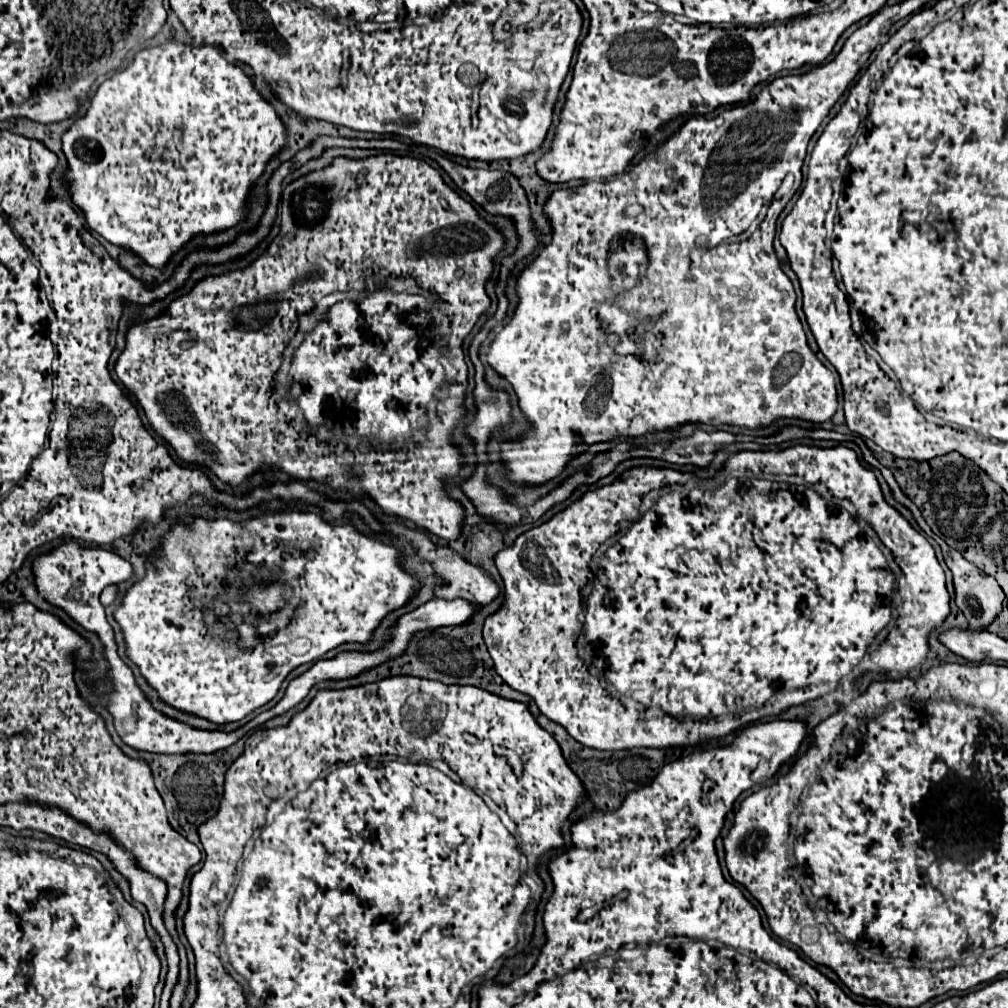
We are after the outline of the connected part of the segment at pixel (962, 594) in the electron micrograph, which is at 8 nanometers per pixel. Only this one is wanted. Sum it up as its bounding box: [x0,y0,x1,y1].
[944,548,1004,630]

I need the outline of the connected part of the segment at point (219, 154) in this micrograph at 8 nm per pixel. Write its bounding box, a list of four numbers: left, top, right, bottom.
[62,42,288,270]

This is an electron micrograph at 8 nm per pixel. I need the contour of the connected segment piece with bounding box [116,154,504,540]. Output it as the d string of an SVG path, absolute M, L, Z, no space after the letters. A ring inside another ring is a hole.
M394 154L370 156L370 158L364 158L364 160L336 158L330 168L326 168L322 172L312 172L312 174L288 184L286 190L284 190L284 200L280 204L280 210L282 210L282 230L280 230L280 234L274 238L274 242L270 244L266 254L260 256L250 268L228 272L220 278L206 278L200 284L196 284L196 288L190 294L174 300L164 316L160 316L156 320L144 320L140 324L130 326L128 336L126 336L126 350L120 354L120 358L116 362L116 374L118 374L120 382L138 400L138 404L144 408L144 412L146 412L152 428L156 430L156 434L162 440L166 440L182 460L200 464L202 470L206 470L206 466L208 466L210 472L214 472L222 482L226 482L230 486L238 486L240 482L244 482L252 470L258 470L262 466L278 466L294 478L316 478L316 480L328 482L332 488L348 486L354 492L366 488L366 492L384 508L386 514L412 520L414 524L428 530L430 534L436 534L444 540L454 540L456 536L460 536L460 530L462 530L464 508L458 502L454 502L446 496L444 482L440 480L440 476L454 476L456 472L460 472L460 462L462 462L460 450L448 442L448 438L450 438L450 434L453 433L457 423L465 419L467 415L463 404L468 385L468 372L460 346L462 346L462 340L470 334L470 330L478 322L478 316L490 306L490 298L486 296L484 284L492 274L492 256L498 254L502 244L504 244L502 234L498 230L494 230L488 222L484 222L478 216L478 212L470 206L470 202L462 200L452 188L448 188L438 170L428 166L424 160L416 160L416 158L410 158L410 156L394 156ZM368 272L372 272L374 276L382 276L382 278L412 276L418 282L420 288L430 290L432 294L436 294L440 298L440 302L442 302L440 306L442 306L444 314L450 318L450 330L452 330L450 336L448 336L448 342L446 342L444 356L450 360L450 364L458 372L454 384L440 390L440 384L444 382L444 370L442 370L442 364L438 362L438 354L440 354L438 344L444 338L442 332L446 332L448 318L444 314L440 314L440 310L436 310L436 302L430 296L424 296L424 294L414 294L412 296L412 294L394 294L394 292L374 292L374 294L366 292L366 298L362 298L356 304L350 302L350 300L338 302L330 310L326 320L320 322L314 328L314 332L306 334L304 344L294 352L292 368L290 368L290 376L294 378L294 384L290 388L290 400L296 402L300 406L300 410L286 408L286 400L282 400L276 394L276 374L278 374L278 368L280 368L280 362L282 362L284 346L290 342L290 338L294 338L294 334L298 330L298 316L302 316L306 312L312 312L314 306L324 296L328 296L336 290L348 292L350 290L348 286L354 284L356 280L364 278ZM436 396L438 396L436 420L432 424L432 422L428 422L426 406ZM422 428L424 428L426 438L424 438L424 444L421 446L416 444L416 440L422 440L422 436L412 436L412 434L414 434L414 430L422 430ZM424 447L432 447L432 450L428 450L428 454L432 454L432 458L422 457L421 452L417 455L412 454L416 450L421 451Z

